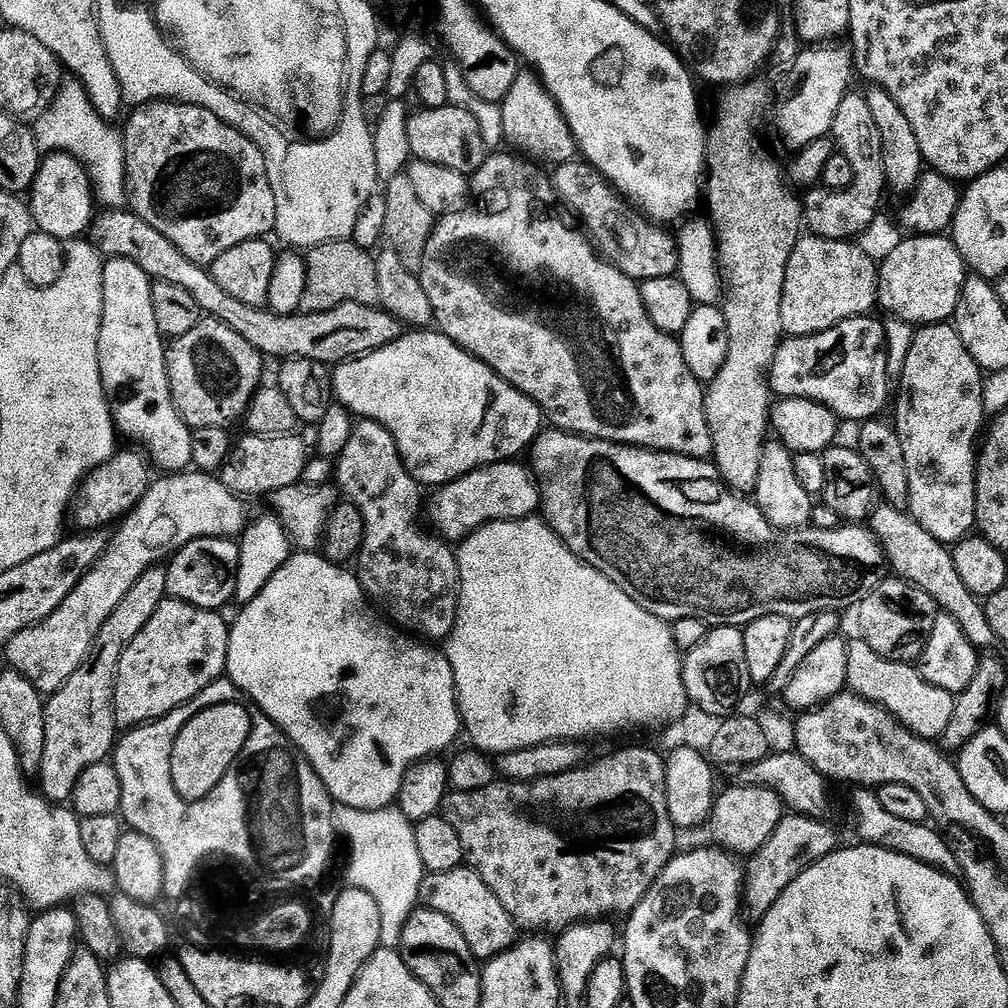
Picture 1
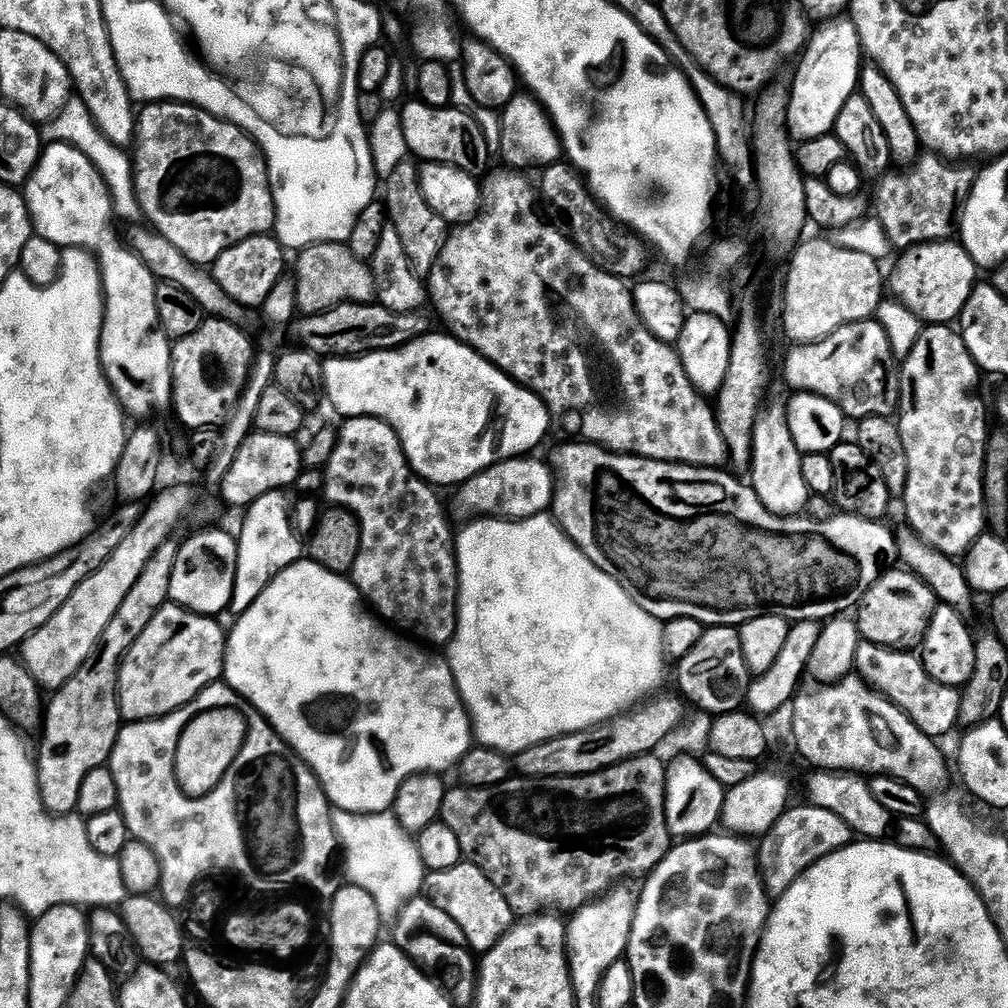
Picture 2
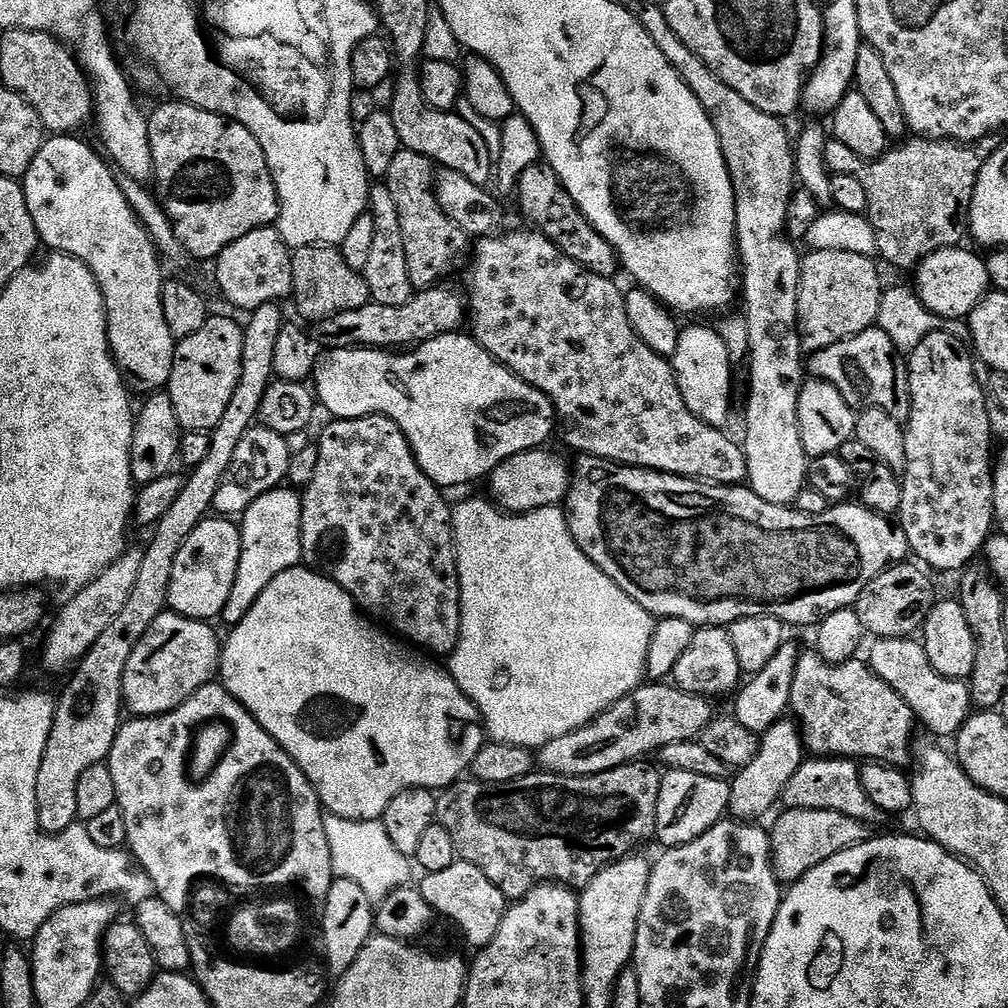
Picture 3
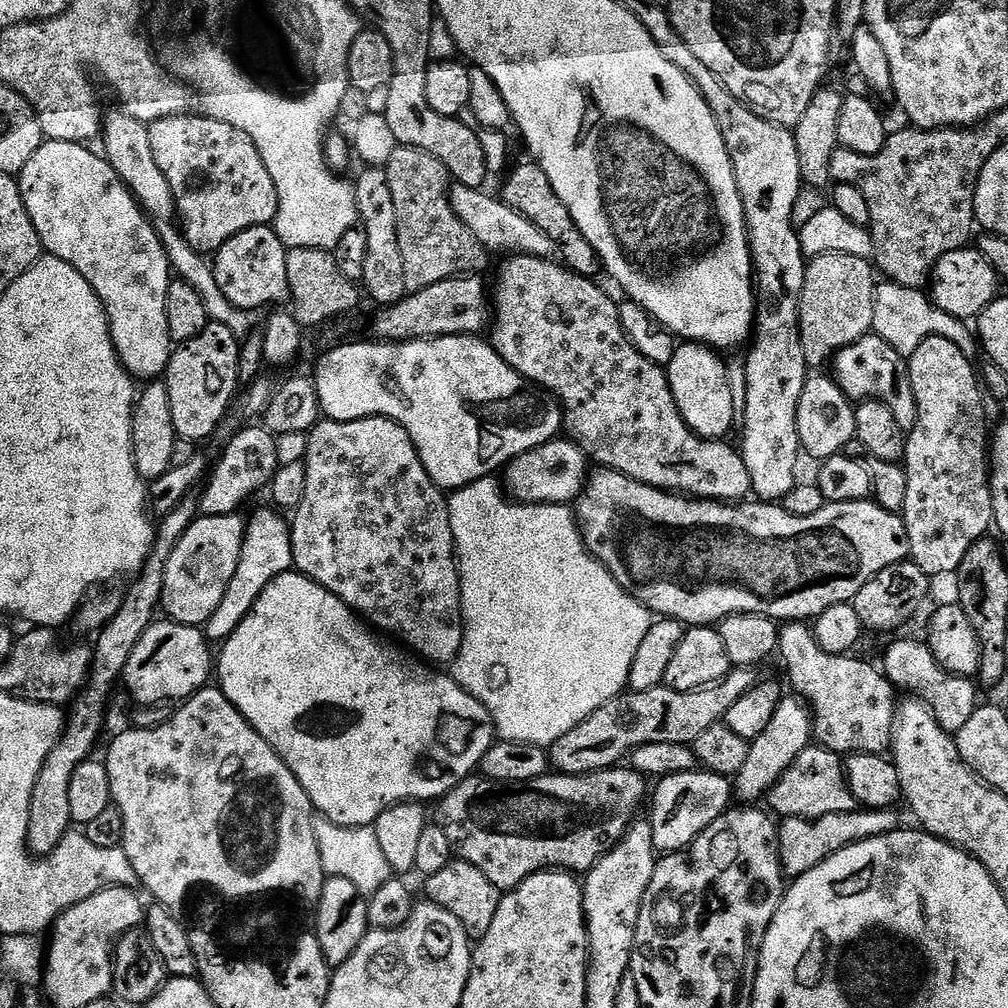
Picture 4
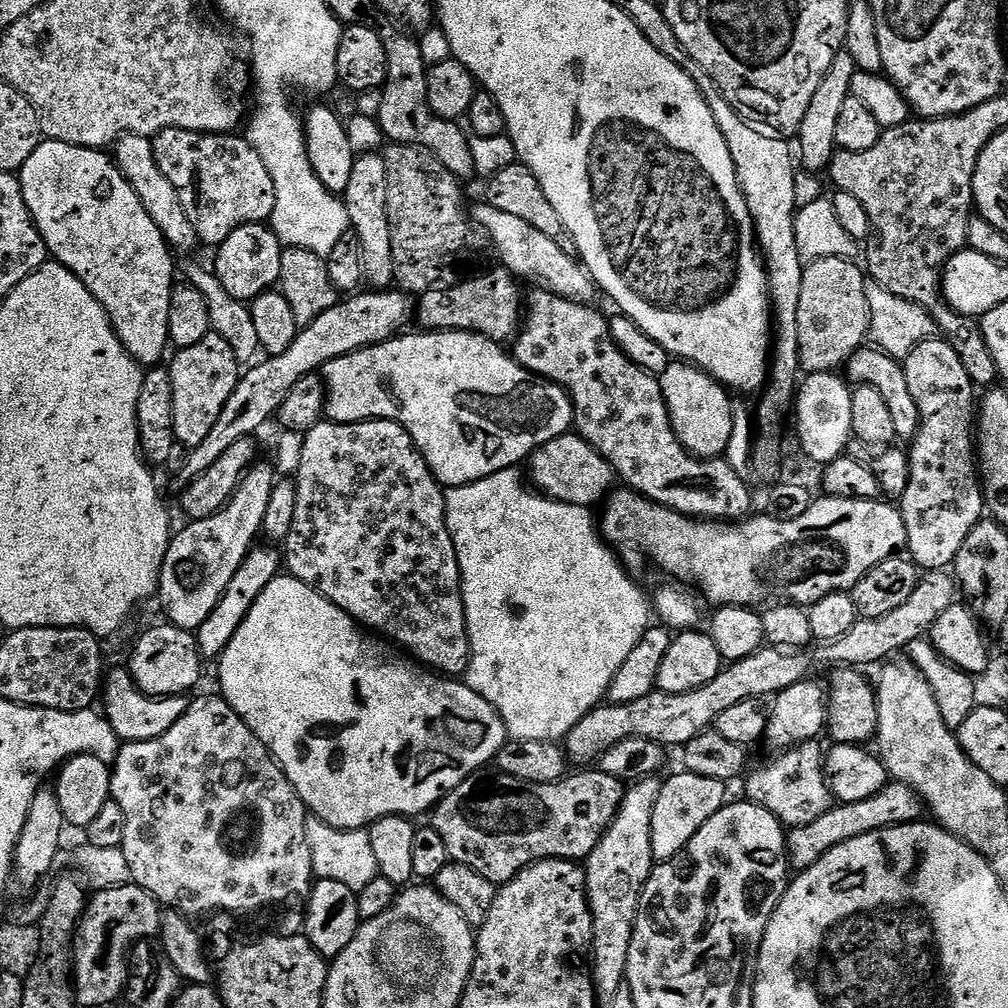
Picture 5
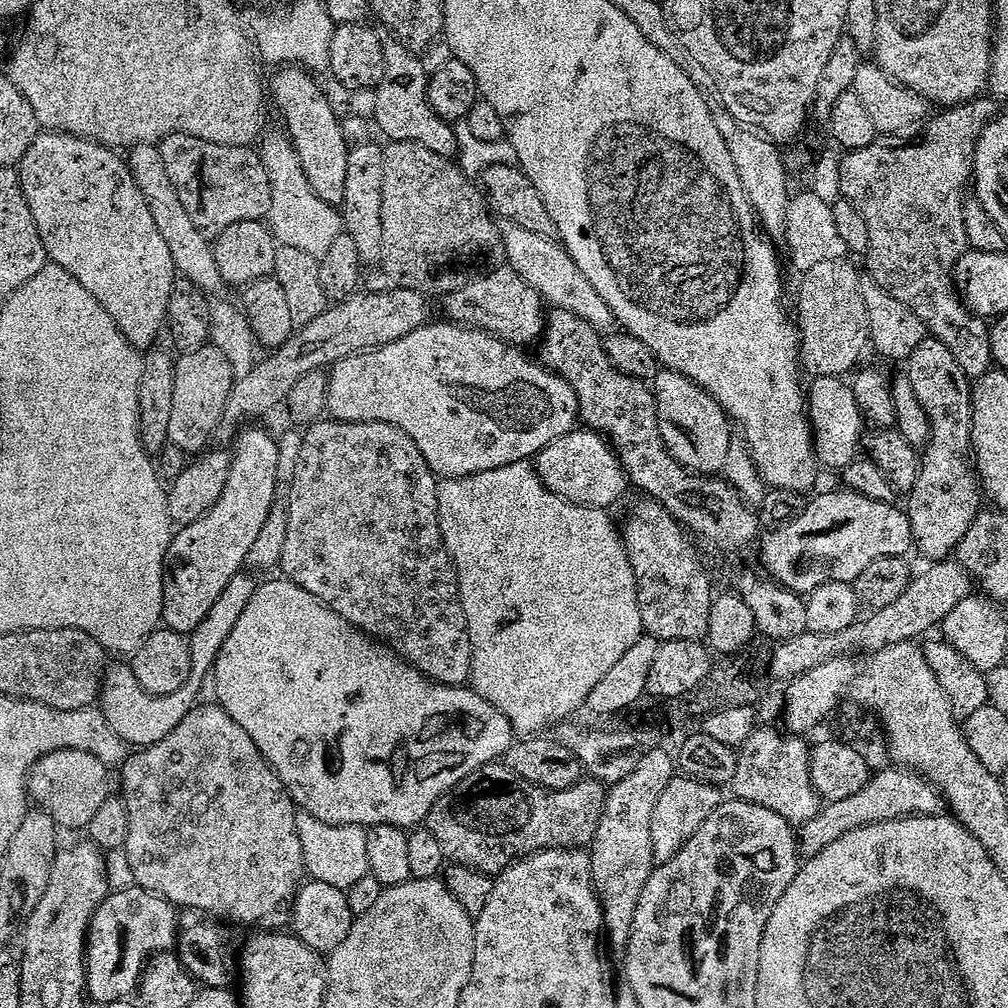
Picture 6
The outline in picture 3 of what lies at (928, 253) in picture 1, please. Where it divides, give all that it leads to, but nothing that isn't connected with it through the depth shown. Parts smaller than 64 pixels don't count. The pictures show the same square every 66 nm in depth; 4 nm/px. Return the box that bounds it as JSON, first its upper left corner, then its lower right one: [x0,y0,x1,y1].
[914,246,990,322]

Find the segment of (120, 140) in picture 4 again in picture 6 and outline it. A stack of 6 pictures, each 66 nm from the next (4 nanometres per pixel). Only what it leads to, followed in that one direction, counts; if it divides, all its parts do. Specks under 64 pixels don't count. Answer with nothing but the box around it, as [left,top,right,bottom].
[126,144,225,294]

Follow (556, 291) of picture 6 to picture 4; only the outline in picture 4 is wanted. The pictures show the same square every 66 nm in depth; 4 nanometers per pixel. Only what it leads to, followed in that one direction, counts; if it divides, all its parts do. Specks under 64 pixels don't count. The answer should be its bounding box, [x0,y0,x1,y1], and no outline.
[450,183,554,258]

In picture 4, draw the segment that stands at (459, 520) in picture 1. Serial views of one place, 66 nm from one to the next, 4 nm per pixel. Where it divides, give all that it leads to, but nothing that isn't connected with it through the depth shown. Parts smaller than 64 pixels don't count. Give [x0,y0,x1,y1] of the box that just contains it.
[502,438,590,506]

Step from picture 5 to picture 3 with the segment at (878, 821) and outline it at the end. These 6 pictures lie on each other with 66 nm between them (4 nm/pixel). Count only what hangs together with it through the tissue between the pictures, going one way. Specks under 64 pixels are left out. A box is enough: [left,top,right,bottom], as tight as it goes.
[770,808,869,886]

